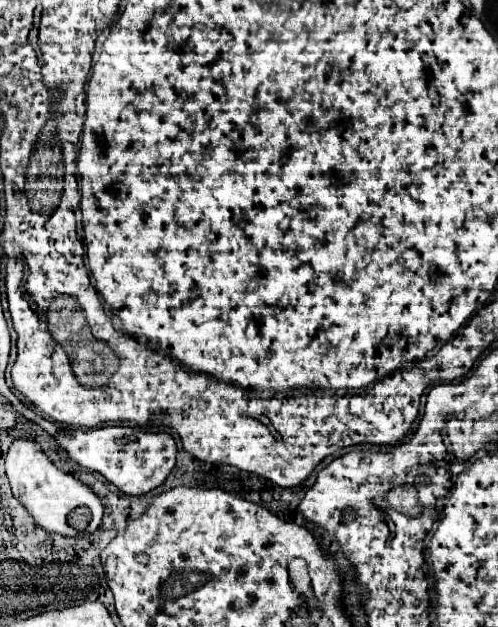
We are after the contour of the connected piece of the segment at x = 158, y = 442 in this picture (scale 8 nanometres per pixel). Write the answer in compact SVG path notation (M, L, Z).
M106 426L92 432L56 434L58 444L82 468L100 472L124 494L144 494L160 486L176 462L176 442L164 432L142 432L128 426Z

